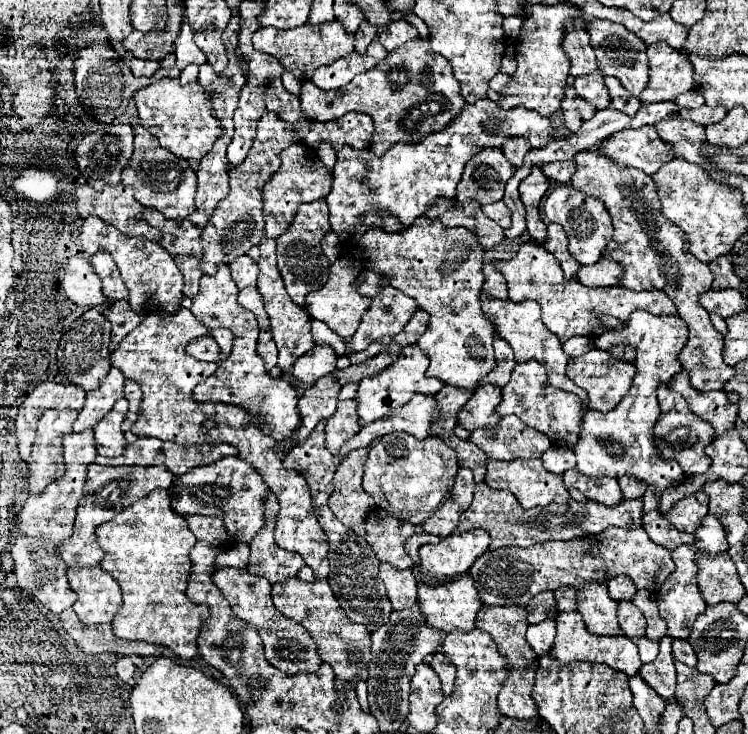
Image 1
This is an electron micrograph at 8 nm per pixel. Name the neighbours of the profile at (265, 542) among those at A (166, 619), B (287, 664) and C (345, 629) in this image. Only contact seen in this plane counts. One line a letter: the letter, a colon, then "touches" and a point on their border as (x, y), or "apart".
A: apart
B: touches (258, 575)
C: touches (284, 580)

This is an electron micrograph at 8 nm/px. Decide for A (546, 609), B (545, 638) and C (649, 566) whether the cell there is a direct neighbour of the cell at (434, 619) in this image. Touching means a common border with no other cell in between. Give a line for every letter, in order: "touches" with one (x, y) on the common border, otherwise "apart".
A: apart
B: apart
C: touches (476, 589)

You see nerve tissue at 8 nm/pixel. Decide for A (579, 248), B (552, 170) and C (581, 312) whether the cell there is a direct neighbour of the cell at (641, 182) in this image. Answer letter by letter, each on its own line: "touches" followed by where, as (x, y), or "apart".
A: touches (606, 209)
B: touches (574, 172)
C: touches (653, 289)

